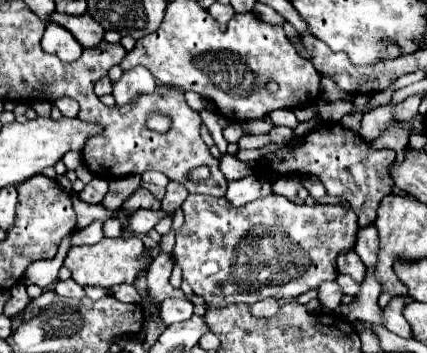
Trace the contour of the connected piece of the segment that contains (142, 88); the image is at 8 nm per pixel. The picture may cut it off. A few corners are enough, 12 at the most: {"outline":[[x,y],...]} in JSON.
{"outline":[[147,68],[125,70],[113,82],[117,106],[157,86]]}

